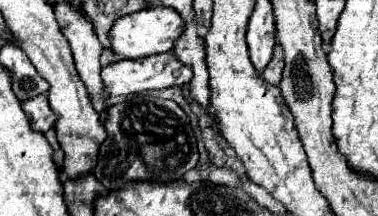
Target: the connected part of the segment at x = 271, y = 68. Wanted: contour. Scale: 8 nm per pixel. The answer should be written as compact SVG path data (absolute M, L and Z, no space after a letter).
M277 45L271 63L265 67L265 71L261 73L261 77L271 83L271 85L279 85L281 81L281 71L283 71L283 49Z

